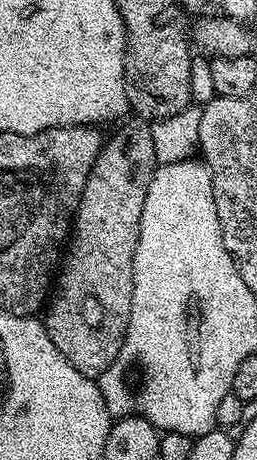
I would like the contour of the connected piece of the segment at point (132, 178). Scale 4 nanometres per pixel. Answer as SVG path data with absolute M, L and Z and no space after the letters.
M132 118L118 122L113 136L101 144L101 152L73 216L71 238L43 311L45 331L51 341L55 341L55 349L59 349L75 369L90 377L114 366L124 345L131 313L132 261L139 241L140 217L148 186L159 166L150 120Z

